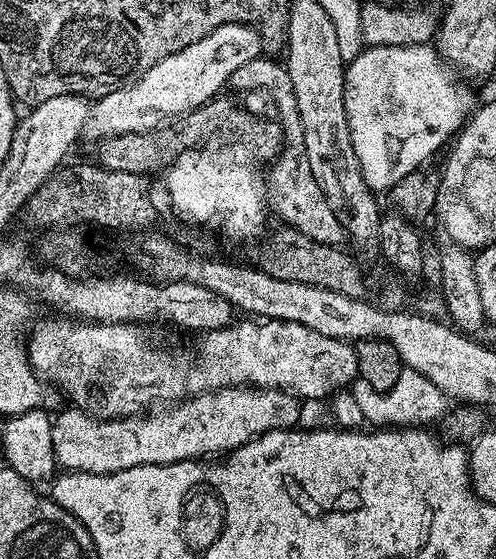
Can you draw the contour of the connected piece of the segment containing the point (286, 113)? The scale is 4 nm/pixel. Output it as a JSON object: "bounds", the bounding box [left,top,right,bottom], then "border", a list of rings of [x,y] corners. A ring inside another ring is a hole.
{"bounds":[229,55,347,243],"border":[[[259,55],[244,67],[240,67],[230,77],[229,84],[239,85],[242,89],[250,89],[253,85],[266,85],[274,105],[278,108],[278,121],[282,124],[282,154],[274,161],[274,166],[268,174],[268,201],[278,212],[280,222],[307,236],[310,241],[323,243],[342,243],[347,234],[340,225],[332,210],[325,202],[324,192],[312,175],[309,167],[308,155],[305,154],[304,127],[301,126],[300,113],[297,111],[296,92],[293,91],[292,79],[289,78],[285,64],[279,63],[266,55]],[[270,60],[270,61],[269,61]]]}

